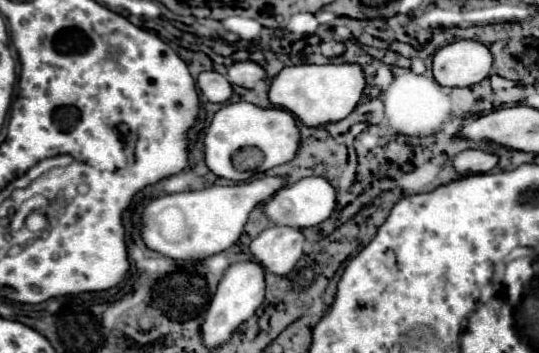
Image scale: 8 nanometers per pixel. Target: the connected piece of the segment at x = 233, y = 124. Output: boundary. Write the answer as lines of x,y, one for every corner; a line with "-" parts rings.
227,103
223,105
211,119
209,127
205,129
205,165
223,179
231,181
245,181
253,177
251,171
237,171
233,167
233,153
243,147
257,147
263,151
263,163
259,171
267,171
271,167
283,165
291,161
299,149
299,129
295,125
295,119
289,111
283,111
279,107
261,109
253,103

